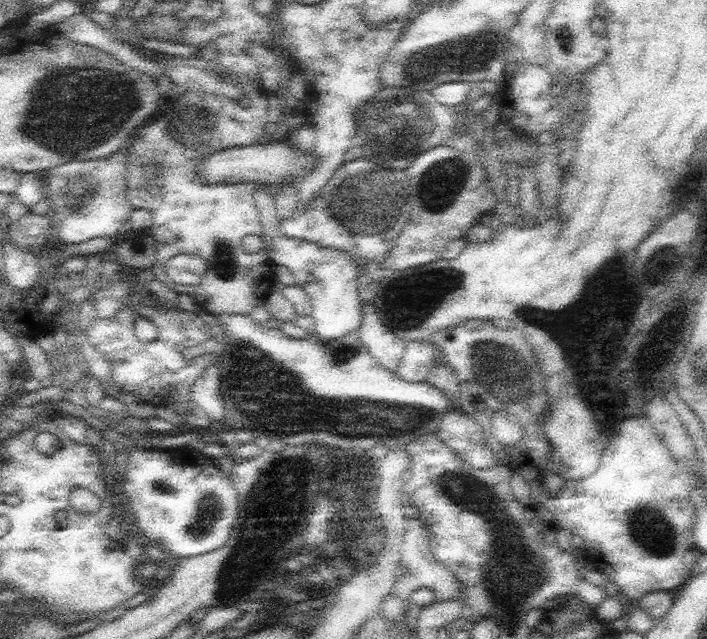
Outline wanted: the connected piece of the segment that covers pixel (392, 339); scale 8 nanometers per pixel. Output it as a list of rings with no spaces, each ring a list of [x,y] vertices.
[[[363,296],[363,312],[365,312],[365,316],[357,330],[359,340],[365,344],[365,348],[371,352],[371,356],[381,366],[385,366],[387,370],[391,370],[395,374],[397,366],[401,362],[401,356],[403,356],[403,350],[409,342],[403,338],[397,338],[385,326],[385,322],[381,322],[381,316],[377,316],[373,304],[367,302],[367,296]]]

